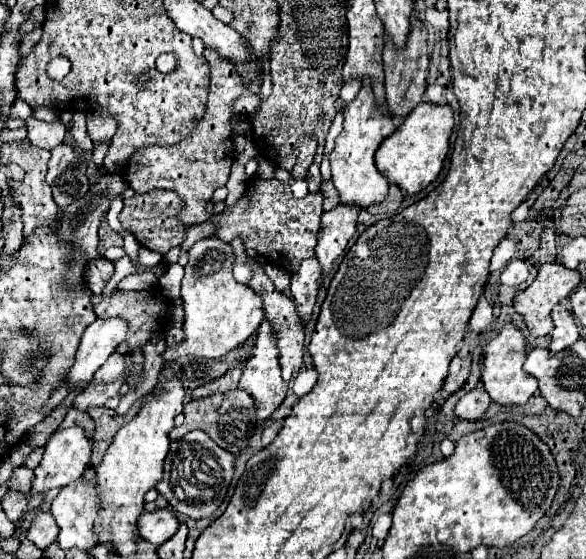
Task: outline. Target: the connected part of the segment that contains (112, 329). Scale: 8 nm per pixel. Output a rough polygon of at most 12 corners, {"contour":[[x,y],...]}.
{"contour":[[95,319],[67,381],[85,385],[125,341],[127,321]]}

